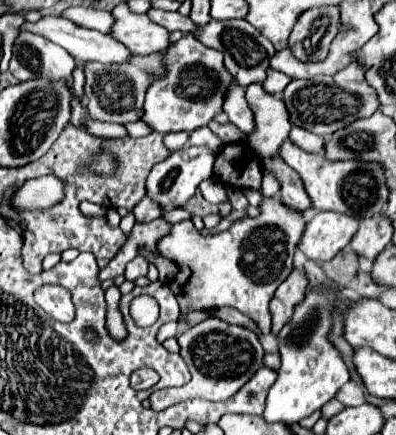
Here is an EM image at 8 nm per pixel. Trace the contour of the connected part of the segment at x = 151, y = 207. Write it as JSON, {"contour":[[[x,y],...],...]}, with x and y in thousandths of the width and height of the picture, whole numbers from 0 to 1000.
{"contour":[[[371,451],[336,478],[336,492],[341,492],[341,506],[346,510],[376,510],[376,506],[391,506],[391,501],[407,501],[412,487],[402,487],[402,478],[391,478],[391,469],[381,469],[381,460],[371,460]]]}

